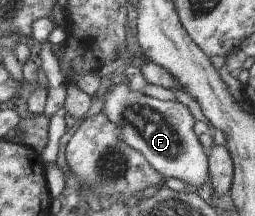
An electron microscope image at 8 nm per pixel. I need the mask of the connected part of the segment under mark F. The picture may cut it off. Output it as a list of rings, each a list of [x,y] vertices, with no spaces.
[[[130,82],[113,84],[112,90],[107,92],[104,108],[105,116],[114,124],[119,125],[119,138],[124,140],[132,149],[144,156],[144,159],[160,174],[164,179],[180,178],[184,180],[186,186],[205,187],[208,186],[209,167],[206,154],[202,151],[203,146],[199,143],[199,138],[193,132],[195,120],[190,110],[179,102],[162,102],[151,98],[138,90],[130,90]]]

